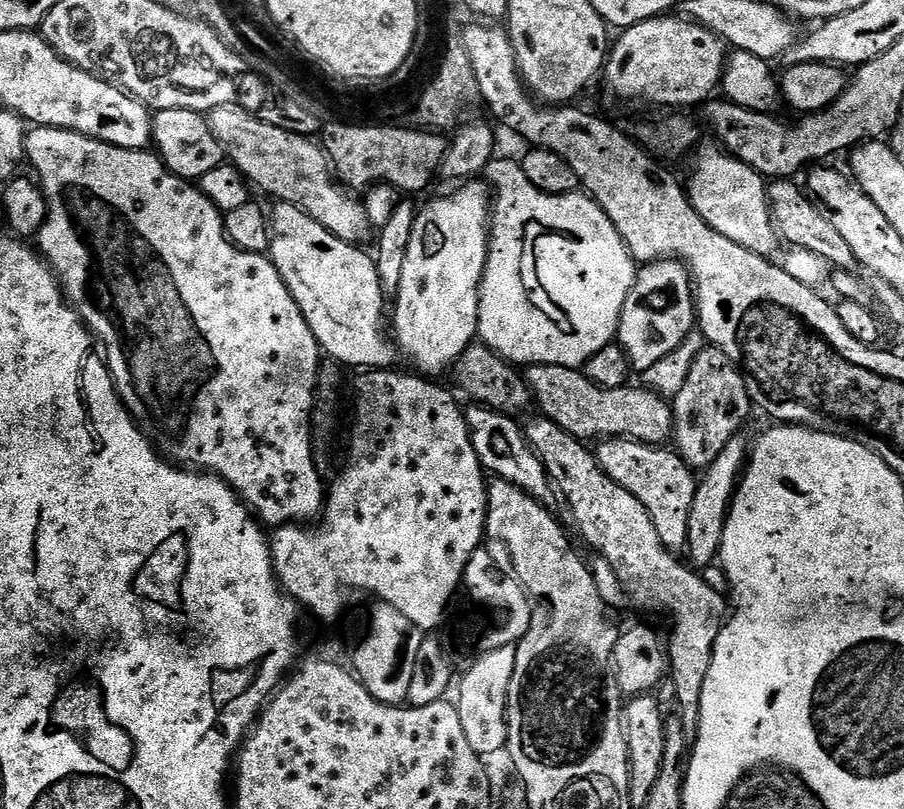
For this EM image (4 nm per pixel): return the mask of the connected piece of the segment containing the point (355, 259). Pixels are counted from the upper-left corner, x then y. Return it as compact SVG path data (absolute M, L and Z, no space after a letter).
M283 202L275 205L276 209L271 209L270 212L270 227L272 229L272 246L270 249L270 255L274 266L278 270L278 274L286 282L286 286L290 290L290 294L294 298L294 302L298 302L298 306L302 310L302 314L306 318L306 322L310 326L310 330L314 330L314 338L320 344L320 351L325 357L331 358L340 366L345 369L356 368L355 370L388 370L393 367L392 364L398 357L398 348L394 343L393 337L384 329L384 303L386 303L386 297L382 286L380 285L380 279L378 278L378 270L376 269L376 261L371 255L368 256L363 252L363 247L348 244L342 238L338 238L330 230L326 230L326 226L322 226L313 216L308 216L298 206L293 204L286 204Z

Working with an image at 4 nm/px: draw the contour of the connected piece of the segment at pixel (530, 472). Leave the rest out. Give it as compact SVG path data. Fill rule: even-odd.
M475 402L465 407L464 417L467 420L475 453L478 454L479 462L485 471L497 479L518 486L545 508L555 509L556 500L558 504L558 493L548 476L545 464L541 462L540 456L533 451L532 445L525 438L523 427L518 422L516 424L511 415Z

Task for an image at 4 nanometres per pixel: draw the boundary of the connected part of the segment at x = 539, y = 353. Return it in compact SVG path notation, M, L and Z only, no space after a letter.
M491 160L486 169L486 180L494 199L490 204L488 257L484 267L484 277L480 283L479 339L487 348L493 348L503 360L507 360L513 366L553 364L554 366L583 369L584 363L590 358L594 358L594 354L598 354L598 350L602 350L602 346L613 343L617 339L622 306L626 306L626 294L630 294L636 281L638 271L636 261L633 260L622 234L618 234L614 222L610 222L610 218L606 218L602 206L598 206L598 202L583 191L577 190L570 194L558 194L557 196L546 194L542 190L538 190L538 186L534 186L534 182L530 182L530 178L526 178L520 160Z

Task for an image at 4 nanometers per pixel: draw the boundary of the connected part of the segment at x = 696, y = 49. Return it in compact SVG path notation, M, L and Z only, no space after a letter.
M665 14L651 16L617 36L602 69L602 80L620 100L657 104L660 108L692 108L710 99L712 91L721 87L726 45L706 26L680 14Z

